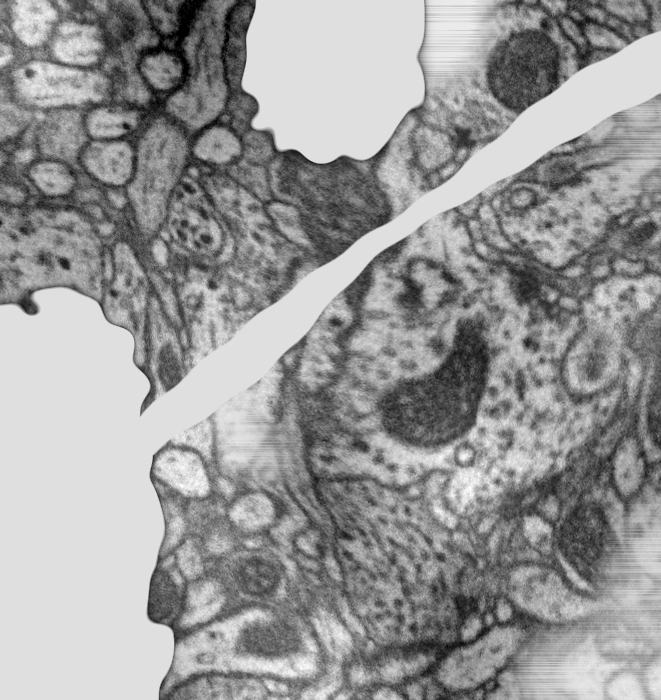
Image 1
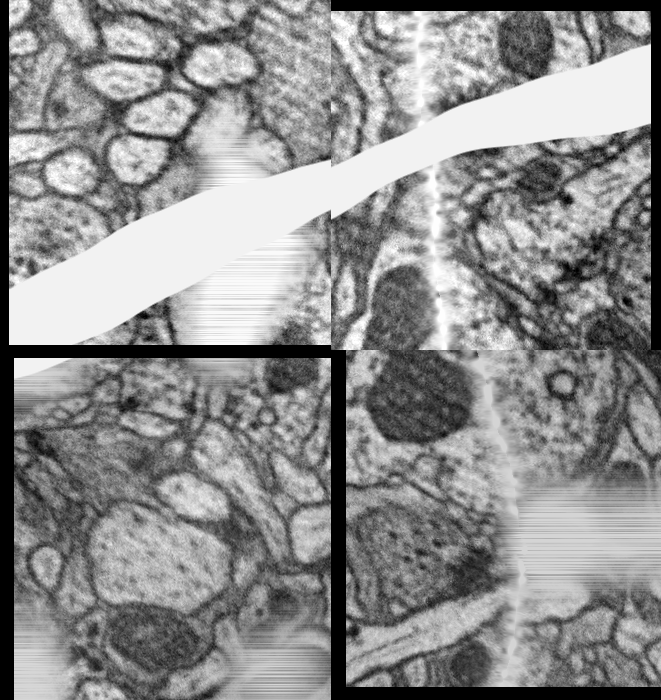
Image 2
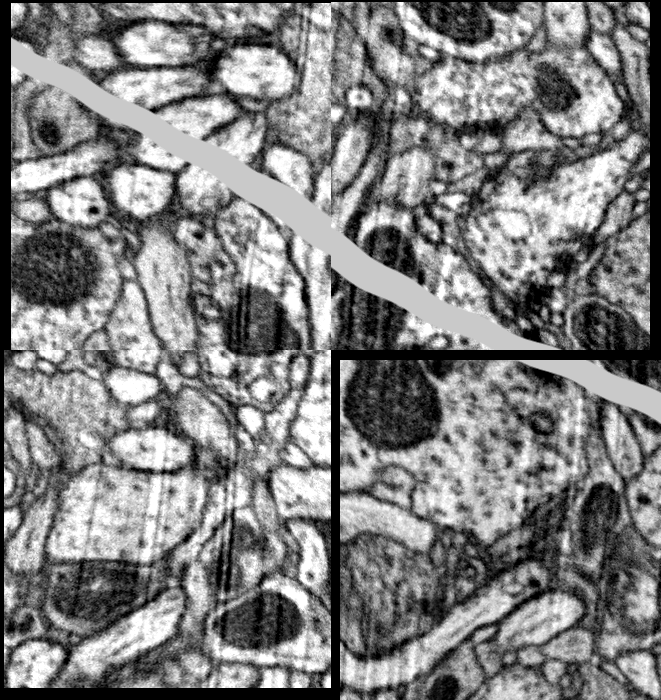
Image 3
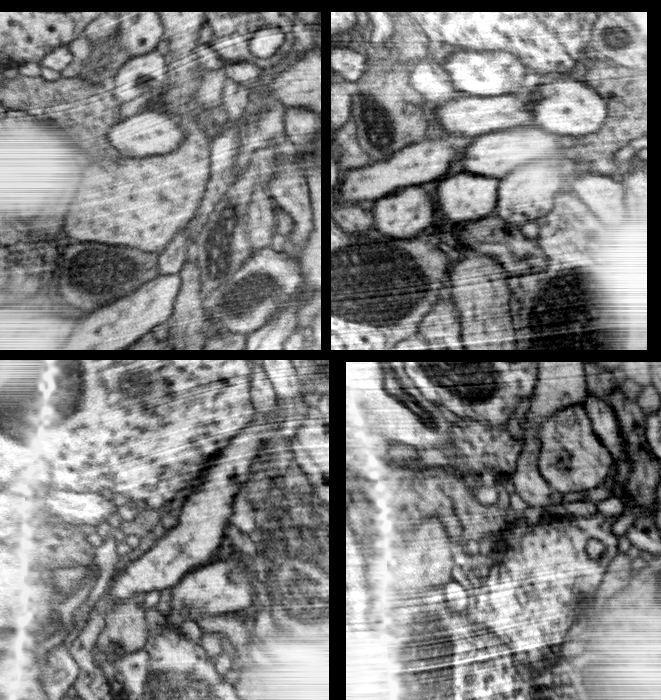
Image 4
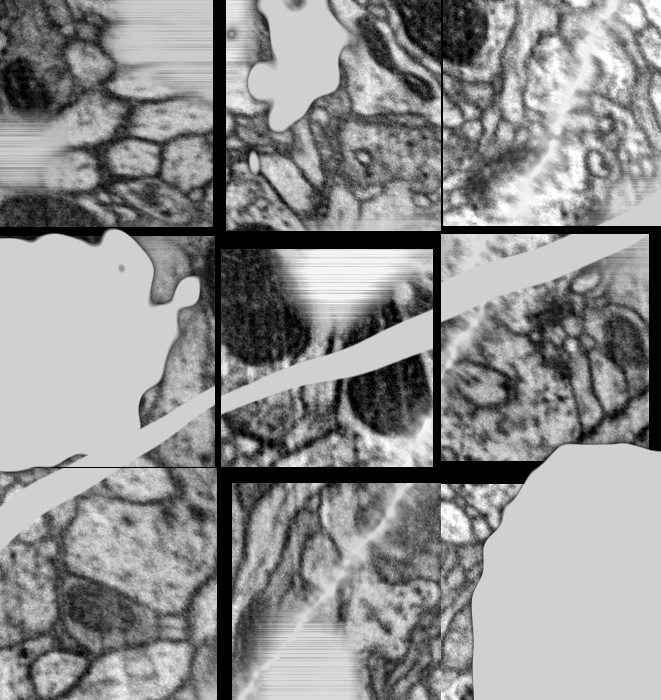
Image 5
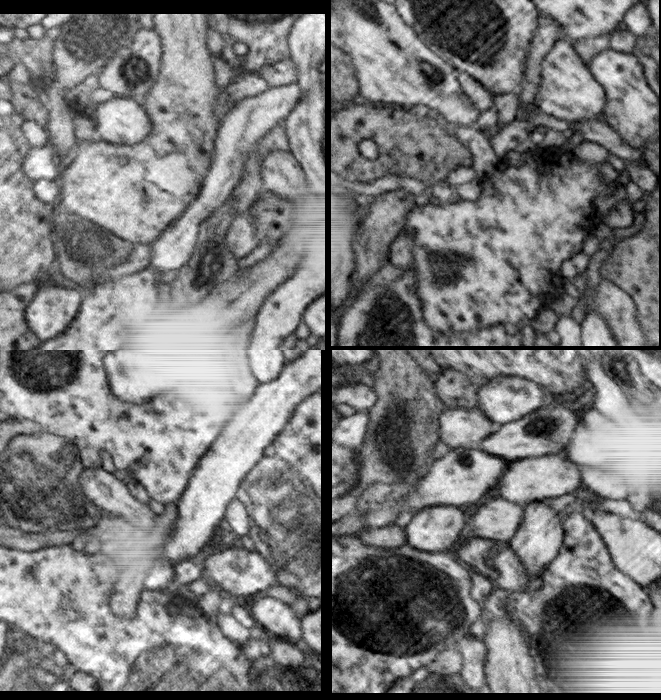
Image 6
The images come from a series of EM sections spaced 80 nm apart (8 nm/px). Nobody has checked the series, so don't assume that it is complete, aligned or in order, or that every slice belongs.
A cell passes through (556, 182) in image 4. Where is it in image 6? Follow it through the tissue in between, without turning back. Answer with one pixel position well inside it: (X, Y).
(540, 542)

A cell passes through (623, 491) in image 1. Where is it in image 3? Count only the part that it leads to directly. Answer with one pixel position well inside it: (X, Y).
(624, 449)

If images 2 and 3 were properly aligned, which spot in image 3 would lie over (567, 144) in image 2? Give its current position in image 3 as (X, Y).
(568, 129)

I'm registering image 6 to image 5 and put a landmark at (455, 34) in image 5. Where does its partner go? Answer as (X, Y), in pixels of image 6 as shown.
(466, 27)

